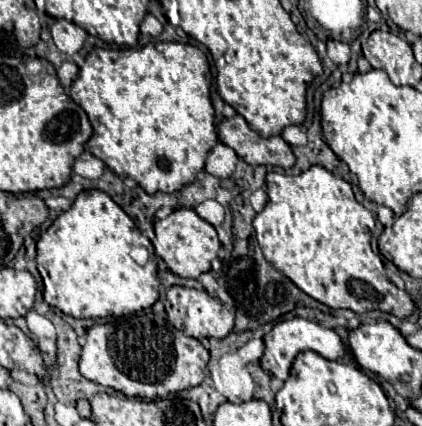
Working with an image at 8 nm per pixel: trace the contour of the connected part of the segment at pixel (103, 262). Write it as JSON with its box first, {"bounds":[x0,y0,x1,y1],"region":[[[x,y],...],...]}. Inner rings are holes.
{"bounds":[36,190,160,318],"region":[[[102,190],[80,192],[72,206],[66,212],[62,212],[36,242],[38,250],[36,262],[44,284],[44,300],[51,307],[60,308],[64,314],[70,314],[74,318],[104,318],[106,314],[124,316],[152,306],[158,300],[160,292],[156,258],[152,256],[146,266],[138,266],[130,258],[130,250],[134,244],[152,250],[150,240],[140,234],[132,218],[106,192]]]}

